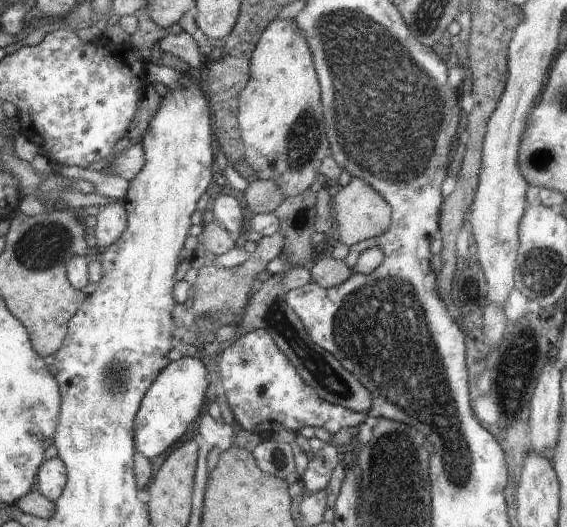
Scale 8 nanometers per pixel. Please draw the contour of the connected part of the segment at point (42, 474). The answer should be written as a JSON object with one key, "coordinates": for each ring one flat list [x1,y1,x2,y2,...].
{"coordinates":[[58,457,44,460,37,473,36,489,55,502,61,495,67,480,67,469]]}

